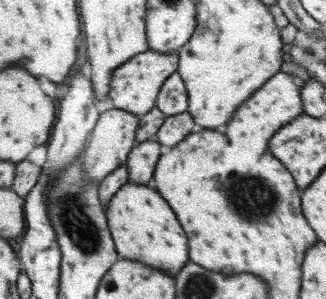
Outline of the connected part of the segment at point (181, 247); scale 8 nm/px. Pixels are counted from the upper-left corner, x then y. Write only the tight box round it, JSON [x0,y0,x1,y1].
[105,183,188,276]

